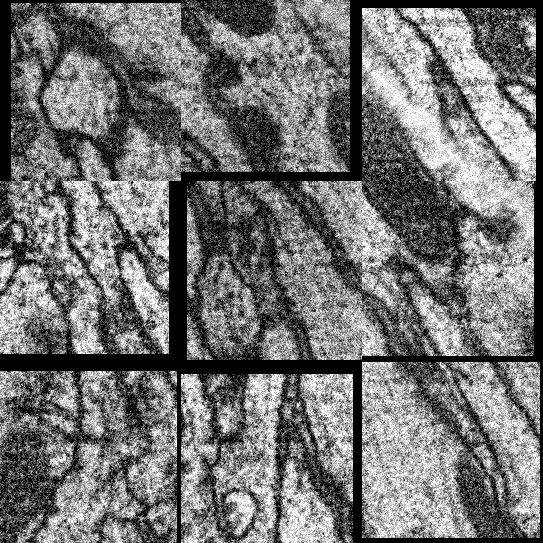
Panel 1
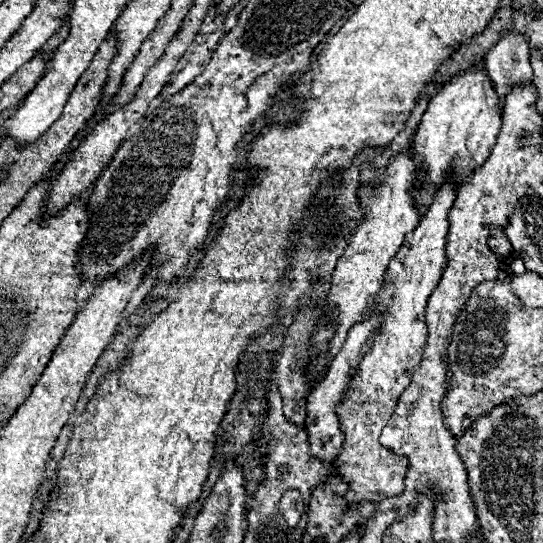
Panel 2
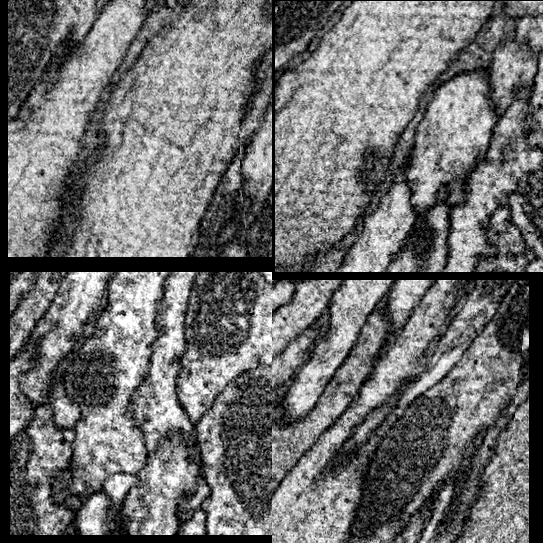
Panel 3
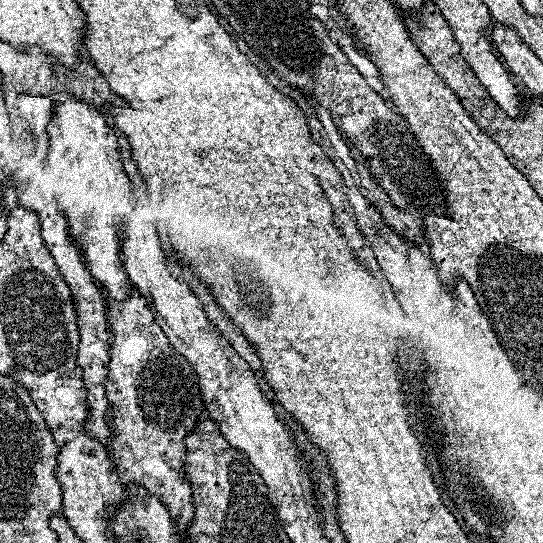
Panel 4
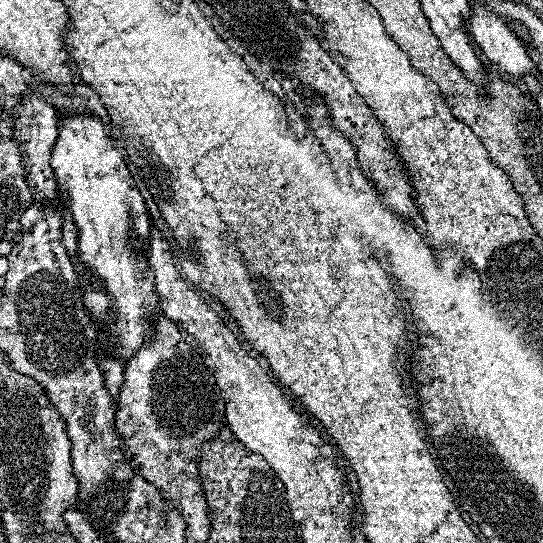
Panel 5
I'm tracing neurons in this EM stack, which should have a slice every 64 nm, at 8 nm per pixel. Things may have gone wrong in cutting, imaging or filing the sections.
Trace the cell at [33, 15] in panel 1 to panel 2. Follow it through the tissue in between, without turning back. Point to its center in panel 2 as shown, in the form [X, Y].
[509, 63]

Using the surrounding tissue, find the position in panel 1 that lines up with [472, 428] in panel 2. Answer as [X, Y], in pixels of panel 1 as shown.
[59, 429]

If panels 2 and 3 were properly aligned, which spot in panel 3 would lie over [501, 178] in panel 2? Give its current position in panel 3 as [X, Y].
[506, 164]

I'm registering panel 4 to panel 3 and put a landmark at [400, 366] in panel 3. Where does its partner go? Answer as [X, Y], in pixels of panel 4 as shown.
[420, 82]

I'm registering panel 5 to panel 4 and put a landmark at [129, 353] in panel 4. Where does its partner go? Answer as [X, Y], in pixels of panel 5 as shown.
[146, 357]

